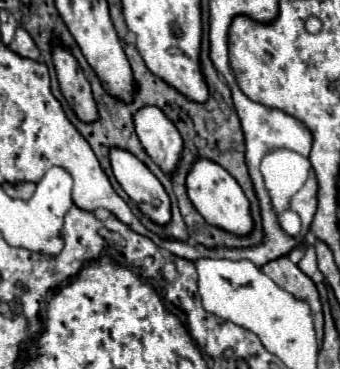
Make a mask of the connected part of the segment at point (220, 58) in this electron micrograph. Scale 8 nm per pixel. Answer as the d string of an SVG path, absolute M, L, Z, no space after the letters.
M211 44L211 60L217 68L217 72L227 80L229 88L231 88L231 94L233 94L233 102L235 102L235 108L239 110L239 118L241 118L241 126L243 126L243 132L245 132L245 158L247 158L247 168L249 168L249 174L251 174L251 180L255 184L255 192L257 192L257 198L259 198L259 206L261 206L261 216L263 216L263 230L273 230L273 222L279 224L279 216L277 212L273 210L271 206L271 198L269 198L269 192L265 188L265 182L263 182L263 176L259 172L259 164L263 160L263 156L271 150L279 150L279 148L285 148L285 150L293 150L301 156L307 156L311 152L311 132L305 128L303 122L299 122L297 118L281 112L281 110L275 110L275 108L267 108L263 104L257 104L253 100L247 100L245 94L239 94L239 86L231 74L231 66L229 66L229 50L227 50L229 44Z

